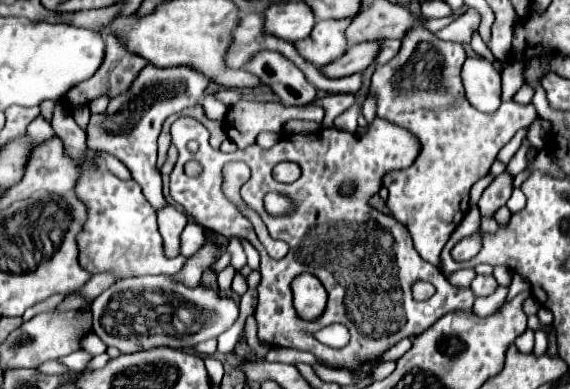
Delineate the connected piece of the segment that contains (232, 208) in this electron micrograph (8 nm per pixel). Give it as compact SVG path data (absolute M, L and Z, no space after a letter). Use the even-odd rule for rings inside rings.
M182 117L172 125L172 143L178 149L178 159L170 175L170 195L174 201L180 203L202 227L220 231L220 235L226 237L246 237L262 257L262 281L258 285L258 307L254 311L258 339L262 343L268 343L272 347L276 345L310 351L330 365L356 369L362 363L376 361L382 351L400 339L420 335L448 311L470 309L474 305L476 297L470 287L454 287L432 263L424 261L416 253L406 225L402 225L392 215L380 215L368 203L370 197L382 187L384 175L390 171L400 171L414 163L420 147L408 131L384 119L374 119L364 137L356 137L354 133L332 127L310 135L284 135L270 149L262 149L254 143L242 151L238 149L234 153L222 153L214 151L208 145L208 131L202 123ZM190 139L200 141L200 149L194 155L186 151L186 141ZM186 161L198 161L202 165L202 173L188 177L184 173ZM230 161L244 161L252 169L250 179L242 185L242 201L262 217L268 233L274 239L282 239L290 245L290 253L284 259L276 261L266 253L266 249L256 239L250 219L244 217L240 209L226 199L222 191L222 165ZM280 161L292 161L300 165L302 175L296 183L278 183L272 177L272 169ZM342 181L356 183L352 197L342 197L338 193L338 185ZM270 191L290 195L296 203L296 211L286 219L270 217L264 211L262 203L264 195ZM374 229L378 231L378 239L372 239ZM304 271L316 275L328 291L326 311L320 315L320 319L314 321L300 319L288 297L292 279ZM418 279L430 281L436 287L432 299L422 303L412 299L410 287ZM332 323L346 325L352 335L350 343L342 349L330 349L312 335L314 331L320 331Z

